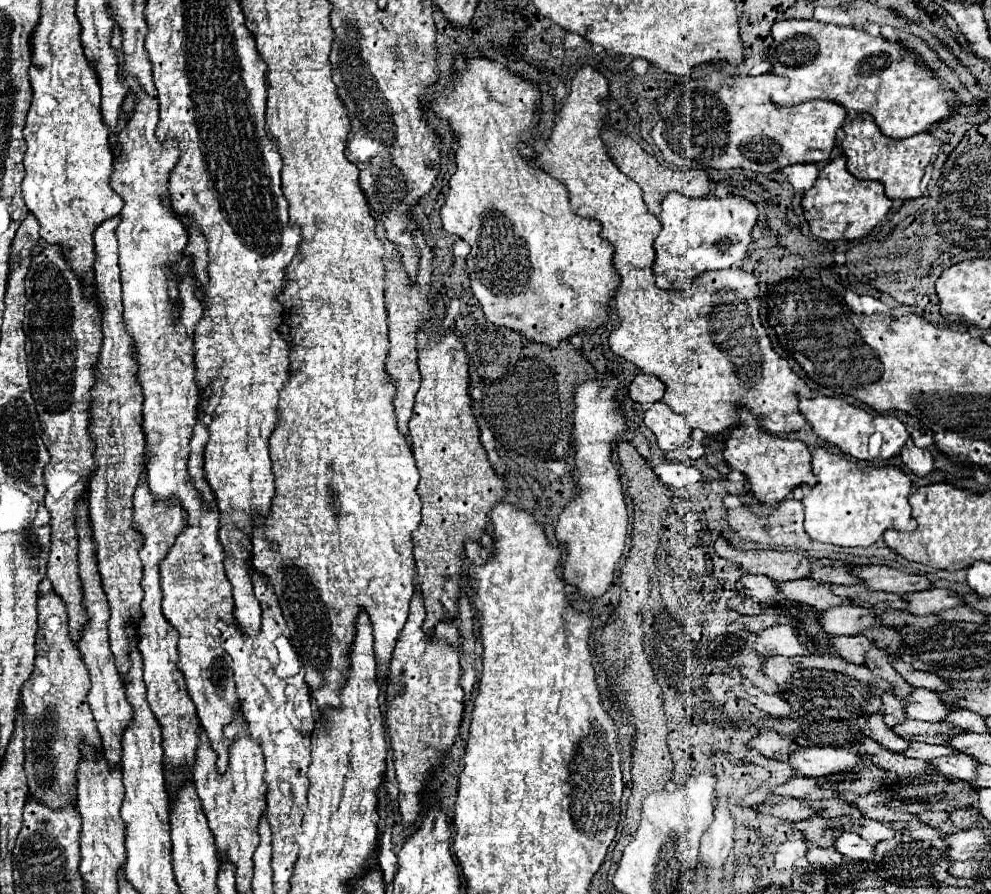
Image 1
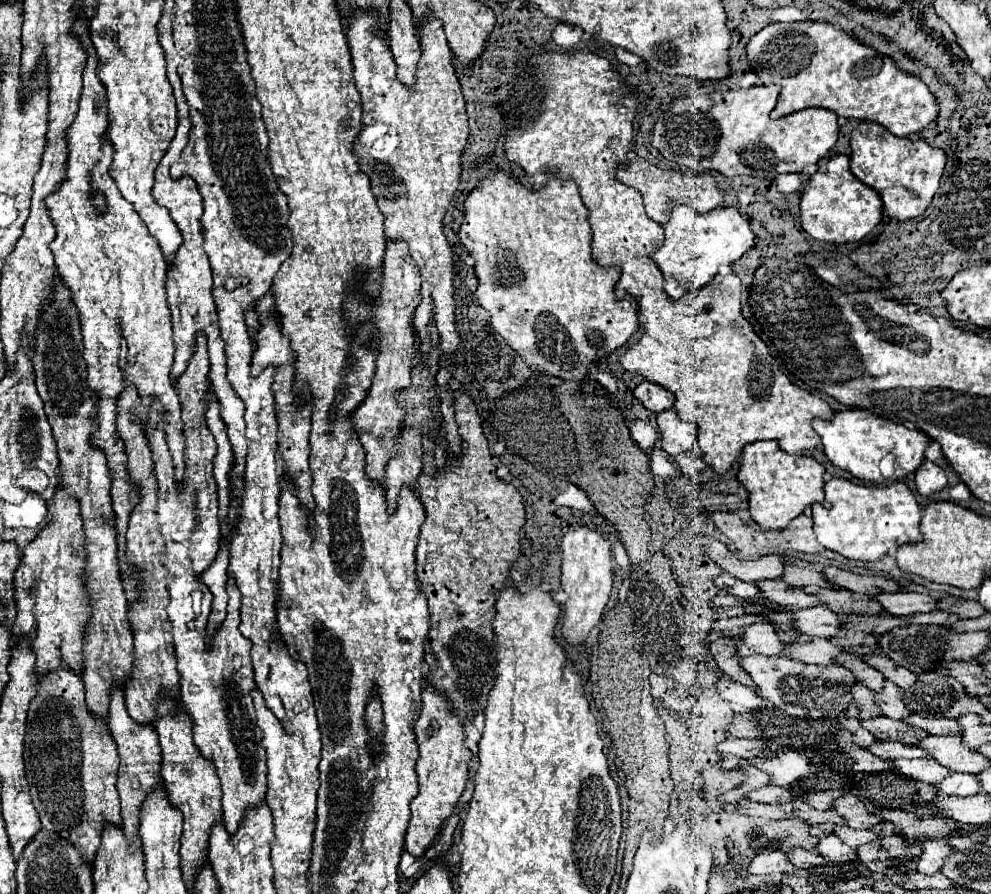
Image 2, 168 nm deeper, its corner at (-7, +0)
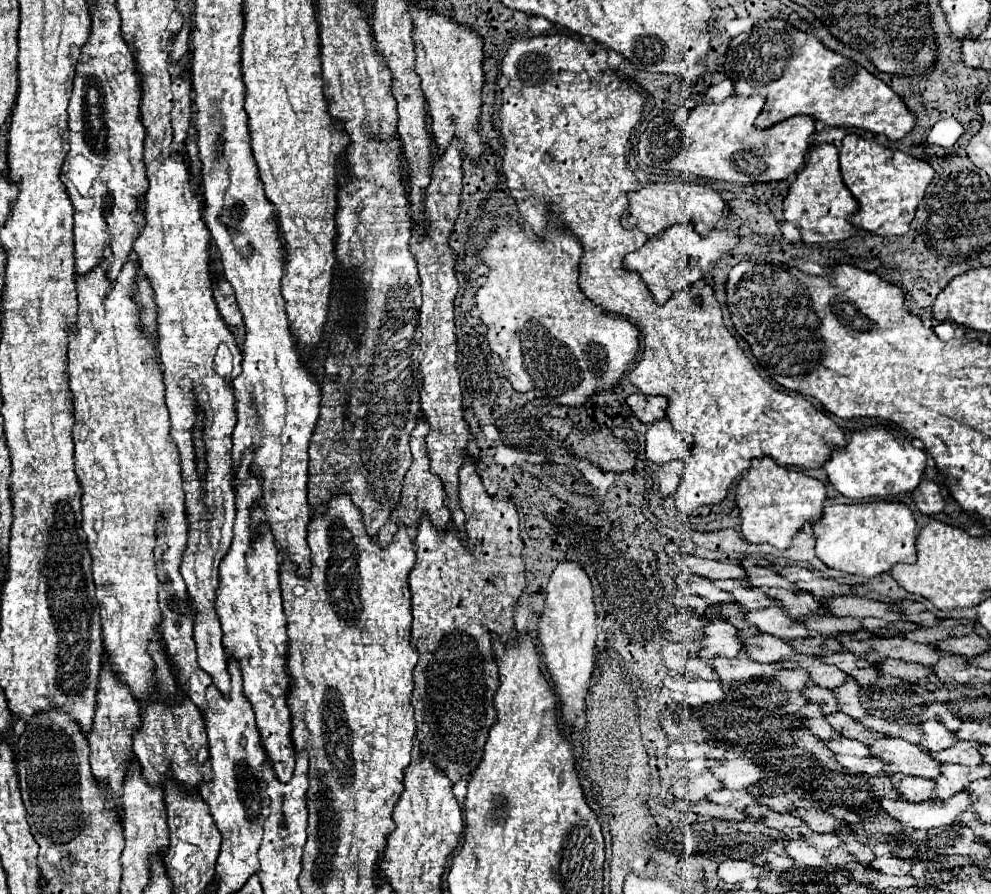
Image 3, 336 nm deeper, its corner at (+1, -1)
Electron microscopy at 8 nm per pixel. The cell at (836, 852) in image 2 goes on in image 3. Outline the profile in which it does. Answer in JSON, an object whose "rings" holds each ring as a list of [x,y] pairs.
{"rings":[[[789,842],[785,846],[785,852],[794,860],[796,868],[821,866],[823,864],[823,856],[817,854],[817,850],[811,848],[807,842]]]}

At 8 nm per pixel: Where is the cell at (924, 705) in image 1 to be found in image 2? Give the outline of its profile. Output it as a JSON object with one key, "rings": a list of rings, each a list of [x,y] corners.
{"rings":[[[887,681],[885,691],[877,693],[875,701],[877,701],[881,713],[885,717],[891,717],[891,719],[905,719],[905,717],[909,717],[913,713],[905,705],[905,695],[901,693],[901,689],[895,683],[891,683],[891,681]]]}

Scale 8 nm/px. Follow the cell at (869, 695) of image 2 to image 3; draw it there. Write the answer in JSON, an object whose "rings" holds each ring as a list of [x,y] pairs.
{"rings":[[[805,686],[803,692],[807,694],[807,700],[813,702],[813,704],[819,704],[821,712],[823,714],[831,714],[831,712],[837,712],[837,702],[835,702],[835,696],[831,694],[831,690],[827,688],[821,688],[821,686]]]}

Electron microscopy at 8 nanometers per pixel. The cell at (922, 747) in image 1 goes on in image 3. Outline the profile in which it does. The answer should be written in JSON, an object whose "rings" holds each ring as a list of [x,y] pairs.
{"rings":[[[833,736],[831,740],[823,740],[825,746],[833,754],[851,754],[851,756],[867,756],[867,746],[857,740],[847,740],[843,736]]]}

